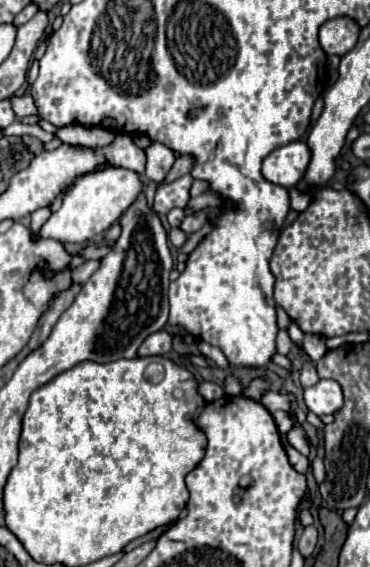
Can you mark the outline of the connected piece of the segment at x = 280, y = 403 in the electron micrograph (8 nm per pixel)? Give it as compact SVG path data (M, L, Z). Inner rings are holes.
M276 390L274 392L268 392L268 394L264 394L262 396L262 404L270 410L270 412L276 412L276 410L290 410L290 402L294 400L294 396L292 394L286 394L286 396L282 396L282 394L278 394Z

